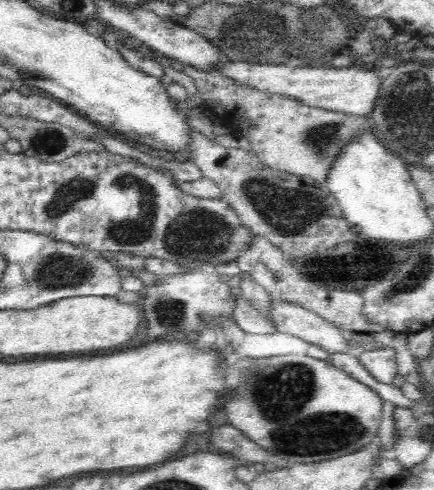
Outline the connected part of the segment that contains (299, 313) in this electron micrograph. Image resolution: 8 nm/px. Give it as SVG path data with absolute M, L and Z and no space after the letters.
M272 300L272 316L277 331L317 344L326 353L349 354L351 350L342 331L301 306Z

